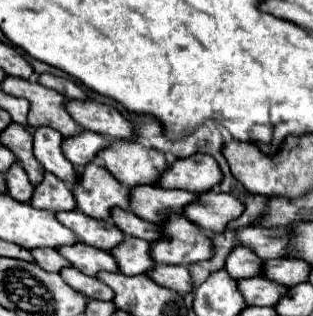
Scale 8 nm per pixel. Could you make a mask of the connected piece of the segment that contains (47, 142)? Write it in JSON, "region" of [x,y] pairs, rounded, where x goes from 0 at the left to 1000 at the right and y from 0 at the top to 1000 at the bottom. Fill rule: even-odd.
{"region":[[[121,402],[109,415],[109,491],[153,547],[173,547],[185,566],[236,585],[249,579],[256,547],[204,497],[198,446],[204,434],[166,402]]]}

